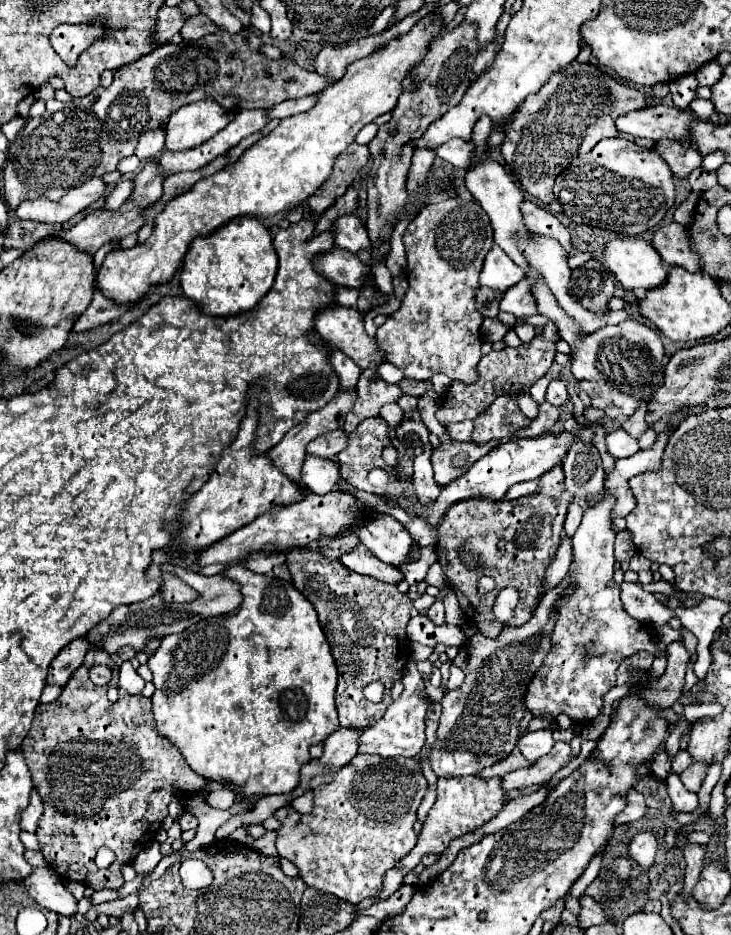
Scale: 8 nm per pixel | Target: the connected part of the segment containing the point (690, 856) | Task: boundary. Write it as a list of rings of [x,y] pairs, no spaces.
[[[687,844],[683,848],[685,852],[685,862],[687,862],[687,870],[685,870],[685,884],[683,884],[683,898],[687,900],[693,894],[693,888],[699,880],[701,868],[703,868],[703,856],[705,856],[705,846],[699,844]]]

